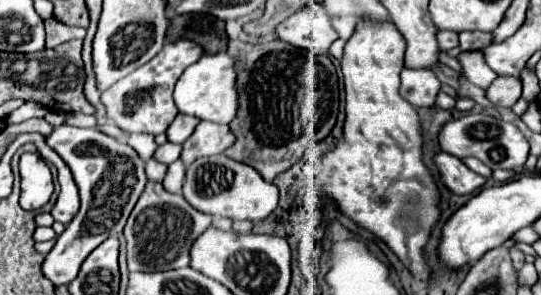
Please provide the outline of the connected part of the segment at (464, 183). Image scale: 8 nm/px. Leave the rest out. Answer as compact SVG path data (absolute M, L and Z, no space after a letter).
M439 153L435 157L435 163L441 171L441 181L457 195L467 195L477 191L479 187L485 185L485 177L473 173L471 169L467 169L459 157L453 157L449 153Z

